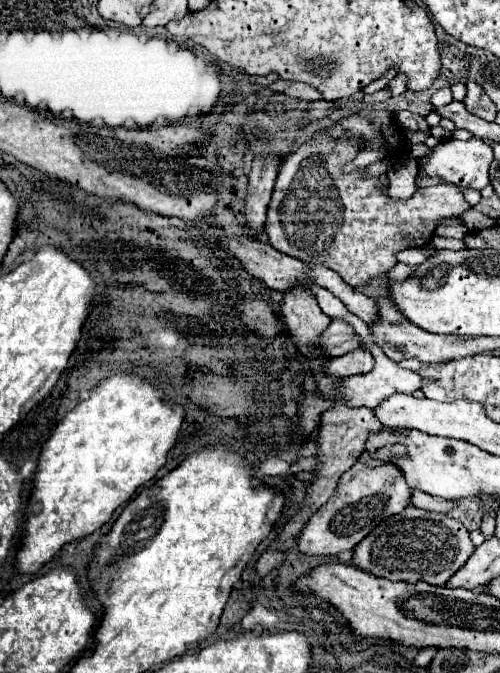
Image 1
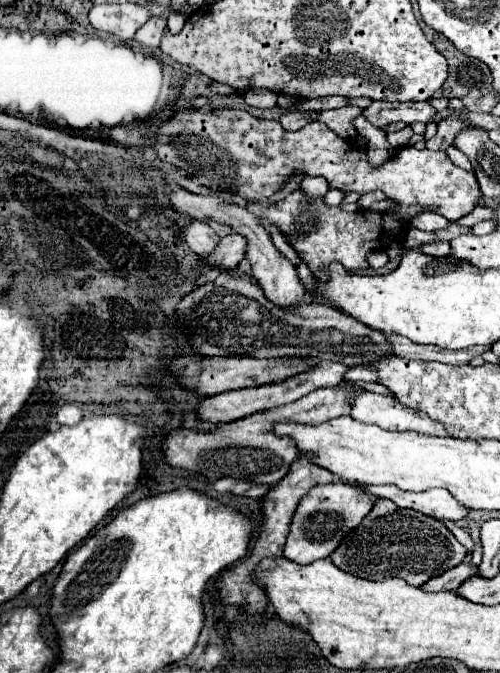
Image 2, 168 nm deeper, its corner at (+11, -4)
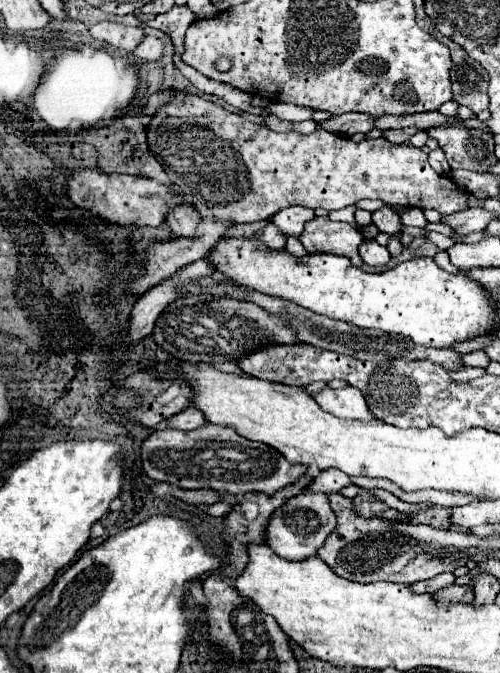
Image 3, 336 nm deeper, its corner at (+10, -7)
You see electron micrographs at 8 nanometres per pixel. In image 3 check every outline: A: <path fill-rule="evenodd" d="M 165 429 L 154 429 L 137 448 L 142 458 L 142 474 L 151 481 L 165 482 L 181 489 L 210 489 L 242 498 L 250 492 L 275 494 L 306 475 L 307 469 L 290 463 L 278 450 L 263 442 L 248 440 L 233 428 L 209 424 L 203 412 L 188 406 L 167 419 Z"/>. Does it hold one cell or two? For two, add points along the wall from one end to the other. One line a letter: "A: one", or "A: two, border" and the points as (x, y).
A: two, border (206, 423), (188, 431), (167, 426)

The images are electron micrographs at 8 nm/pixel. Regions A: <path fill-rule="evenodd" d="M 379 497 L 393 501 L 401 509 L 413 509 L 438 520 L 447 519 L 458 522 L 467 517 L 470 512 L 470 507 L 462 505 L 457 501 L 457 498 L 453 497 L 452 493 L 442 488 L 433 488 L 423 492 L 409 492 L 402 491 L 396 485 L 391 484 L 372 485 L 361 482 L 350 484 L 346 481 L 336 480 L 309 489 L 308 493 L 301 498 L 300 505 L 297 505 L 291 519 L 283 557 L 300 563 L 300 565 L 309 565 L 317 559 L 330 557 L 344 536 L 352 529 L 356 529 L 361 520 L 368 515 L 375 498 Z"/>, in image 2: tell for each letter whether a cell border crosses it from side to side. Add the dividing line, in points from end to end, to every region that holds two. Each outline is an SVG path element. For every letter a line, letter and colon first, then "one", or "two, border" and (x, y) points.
A: two, border (351, 484), (358, 486), (374, 498)

